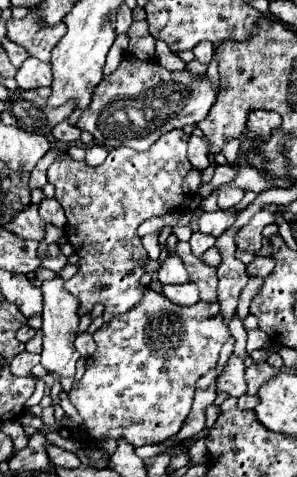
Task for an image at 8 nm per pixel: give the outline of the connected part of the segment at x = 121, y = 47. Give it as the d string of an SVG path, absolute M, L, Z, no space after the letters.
M119 34L119 36L115 38L115 42L113 42L113 46L111 46L109 54L107 54L107 64L105 64L105 68L103 68L103 74L105 74L105 76L109 76L113 70L117 70L117 66L119 66L119 62L121 62L123 54L125 54L125 50L127 50L127 44L129 44L129 36L127 36L127 34Z

